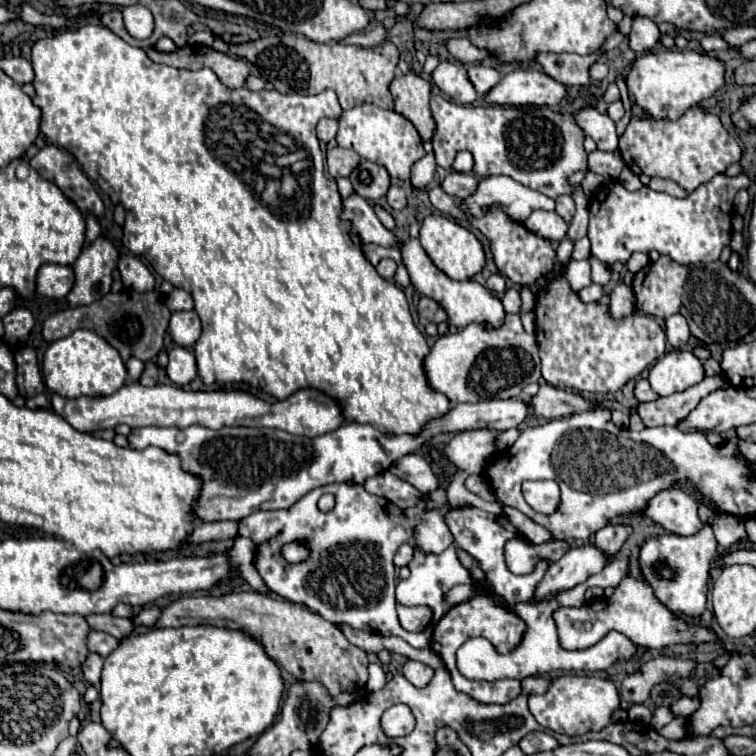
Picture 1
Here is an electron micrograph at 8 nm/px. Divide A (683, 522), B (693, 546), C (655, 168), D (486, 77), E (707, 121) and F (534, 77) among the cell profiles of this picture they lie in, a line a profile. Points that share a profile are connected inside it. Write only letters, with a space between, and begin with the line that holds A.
A
B
C E
D
F

